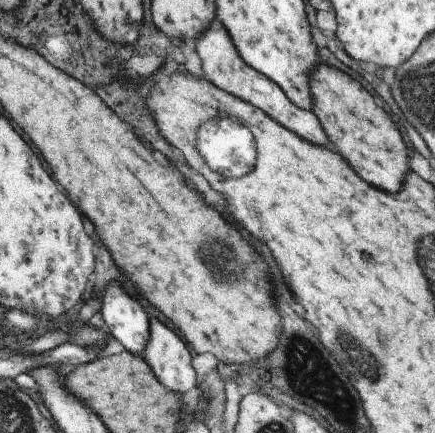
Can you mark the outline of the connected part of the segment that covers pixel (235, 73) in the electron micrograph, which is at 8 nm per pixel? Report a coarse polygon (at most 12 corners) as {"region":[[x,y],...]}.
{"region":[[215,20],[195,39],[219,89],[323,147],[319,118],[247,65]]}

